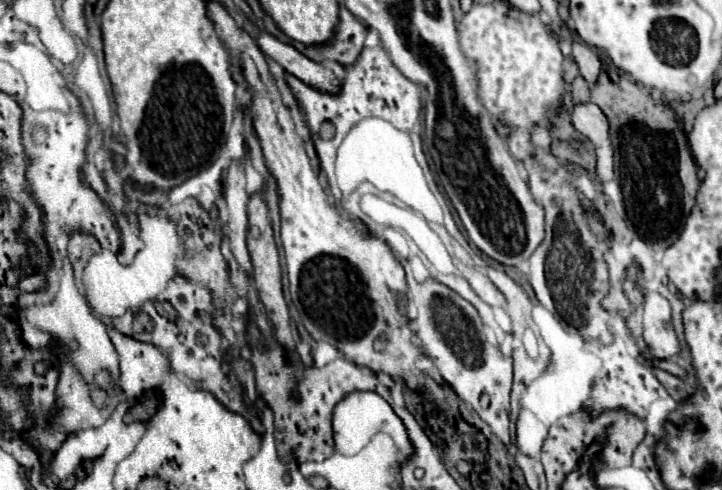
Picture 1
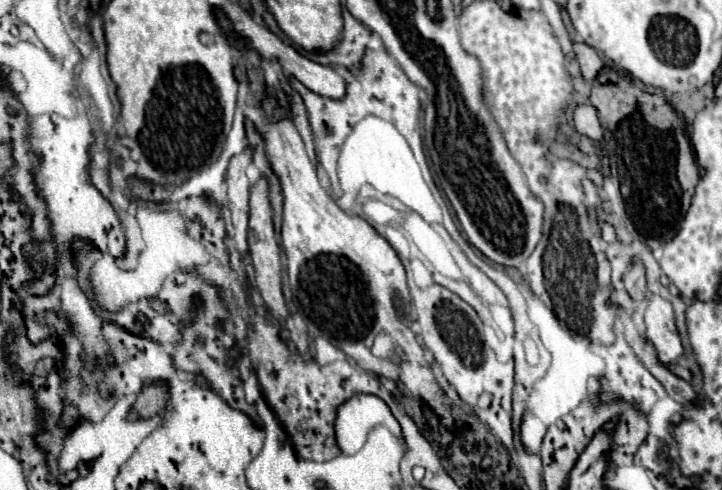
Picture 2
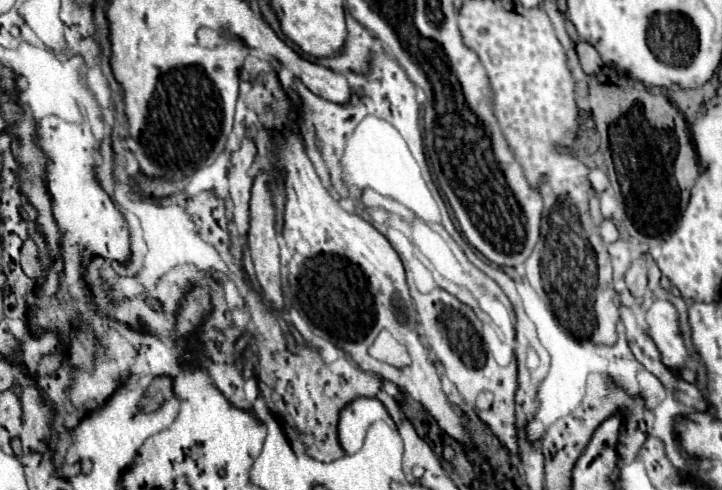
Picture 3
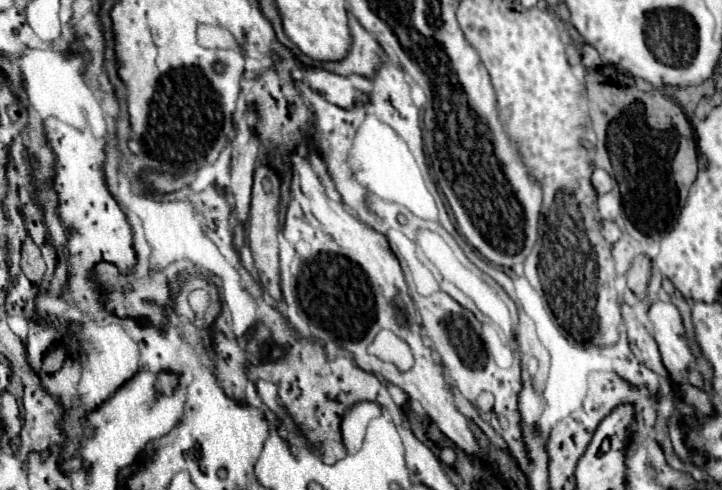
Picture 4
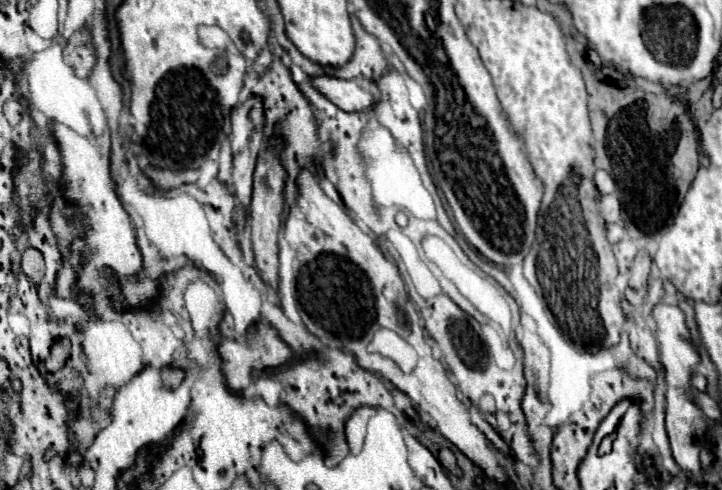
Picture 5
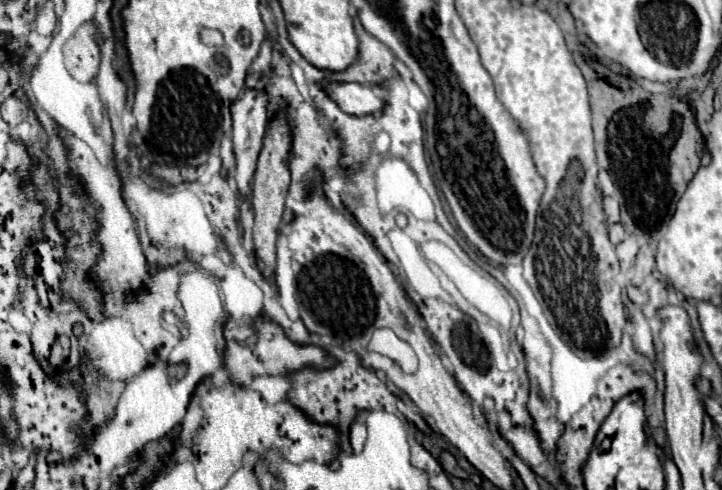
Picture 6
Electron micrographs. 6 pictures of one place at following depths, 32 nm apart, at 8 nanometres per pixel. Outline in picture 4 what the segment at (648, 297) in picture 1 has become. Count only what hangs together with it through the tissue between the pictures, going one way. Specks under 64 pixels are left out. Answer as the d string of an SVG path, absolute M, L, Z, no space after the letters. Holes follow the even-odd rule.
M658 300L650 306L648 318L652 322L652 336L662 354L662 362L670 372L670 380L674 384L686 382L686 370L688 364L694 362L694 356L686 344L678 308L672 302Z

